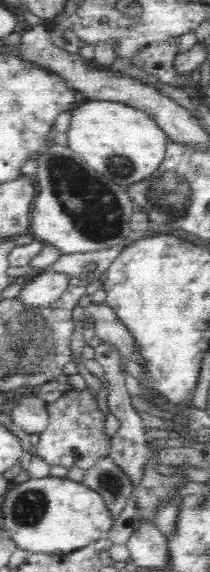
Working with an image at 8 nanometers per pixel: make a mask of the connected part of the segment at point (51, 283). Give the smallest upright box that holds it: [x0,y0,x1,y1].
[16,272,69,307]

